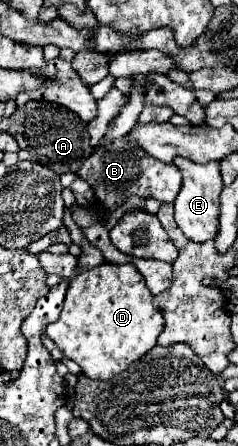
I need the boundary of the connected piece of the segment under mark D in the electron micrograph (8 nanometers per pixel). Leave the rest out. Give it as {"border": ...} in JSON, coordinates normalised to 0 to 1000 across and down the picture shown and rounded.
{"border":[[[433,590],[298,626],[265,697],[239,720],[197,729],[197,751],[273,800],[340,823],[349,841],[458,854],[651,778],[685,742],[685,706],[634,675],[643,661],[567,594]]]}

